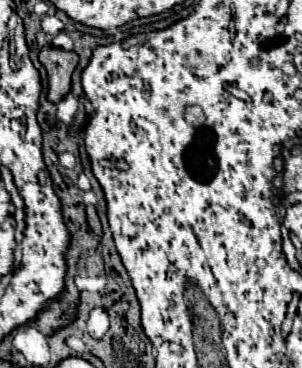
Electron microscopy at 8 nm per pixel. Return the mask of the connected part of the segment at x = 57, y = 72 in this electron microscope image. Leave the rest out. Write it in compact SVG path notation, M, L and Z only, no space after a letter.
M47 44L39 52L39 62L45 66L47 76L49 76L49 92L47 100L49 102L59 102L65 98L71 90L71 74L79 62L75 52L65 52L61 48L55 48Z

